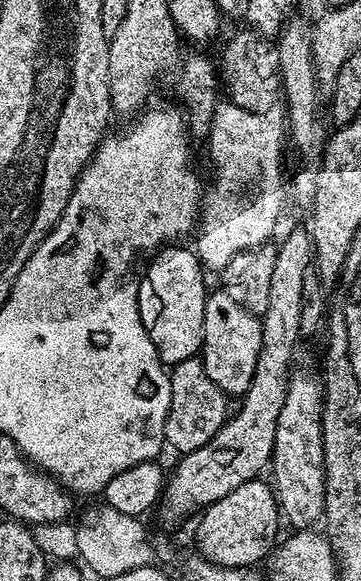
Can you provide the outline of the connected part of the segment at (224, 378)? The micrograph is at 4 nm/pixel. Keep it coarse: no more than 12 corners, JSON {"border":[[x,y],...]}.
{"border":[[221,287],[204,303],[200,359],[241,397],[260,359],[262,322]]}

